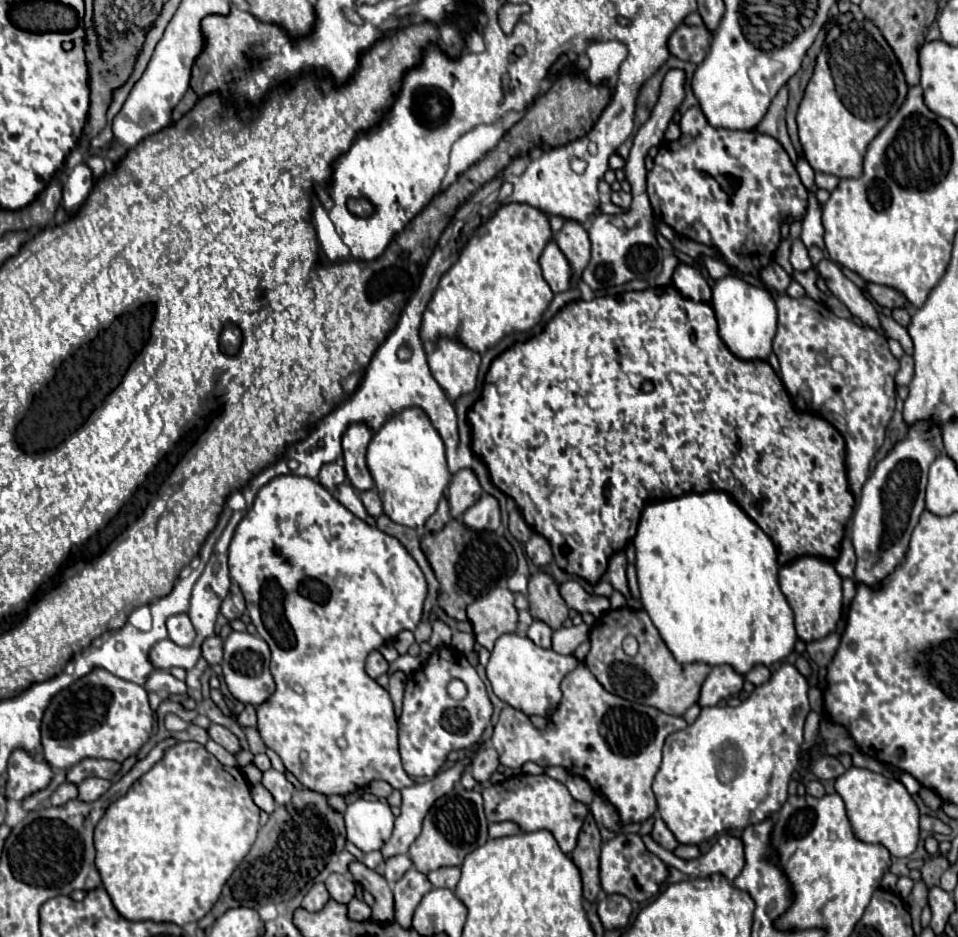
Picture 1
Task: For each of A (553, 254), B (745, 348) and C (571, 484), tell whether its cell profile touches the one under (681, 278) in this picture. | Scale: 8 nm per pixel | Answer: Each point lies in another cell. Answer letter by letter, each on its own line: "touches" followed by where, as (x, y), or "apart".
A: apart
B: touches (711, 293)
C: touches (688, 298)

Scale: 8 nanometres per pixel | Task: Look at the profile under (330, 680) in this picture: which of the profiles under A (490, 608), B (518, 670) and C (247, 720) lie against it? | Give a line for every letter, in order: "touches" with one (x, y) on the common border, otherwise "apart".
A: apart
B: apart
C: touches (256, 718)

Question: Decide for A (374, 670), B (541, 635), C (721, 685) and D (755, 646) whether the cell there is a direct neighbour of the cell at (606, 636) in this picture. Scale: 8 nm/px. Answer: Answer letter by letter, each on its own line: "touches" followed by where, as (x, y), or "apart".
A: apart
B: apart
C: touches (702, 684)
D: touches (667, 645)

